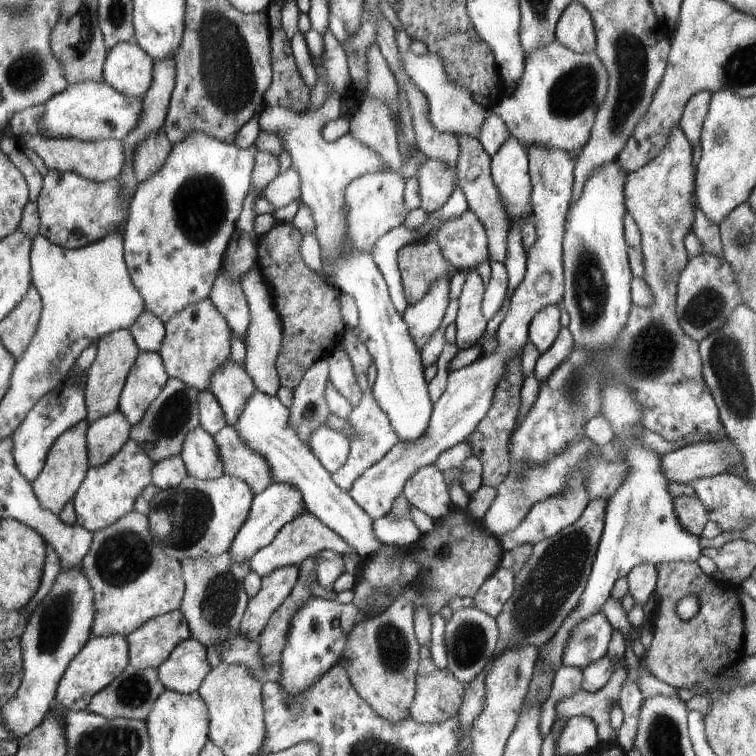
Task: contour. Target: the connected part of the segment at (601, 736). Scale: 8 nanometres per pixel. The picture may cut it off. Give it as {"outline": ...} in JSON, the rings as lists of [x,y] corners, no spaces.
{"outline":[[[616,662],[616,670],[610,676],[606,686],[592,696],[586,696],[584,689],[578,690],[576,694],[560,700],[556,704],[555,714],[569,719],[575,716],[586,716],[594,722],[600,744],[614,743],[617,732],[612,730],[610,724],[610,710],[614,704],[620,706],[620,688],[627,679],[627,670]]]}

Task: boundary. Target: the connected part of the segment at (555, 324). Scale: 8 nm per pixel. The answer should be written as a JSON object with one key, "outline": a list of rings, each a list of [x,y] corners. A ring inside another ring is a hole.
{"outline":[[[554,306],[542,308],[528,326],[528,338],[540,354],[550,350],[558,332],[560,332],[560,309]]]}

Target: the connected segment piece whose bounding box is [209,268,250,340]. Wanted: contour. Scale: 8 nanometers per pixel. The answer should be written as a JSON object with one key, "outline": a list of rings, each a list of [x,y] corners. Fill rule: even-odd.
{"outline":[[[224,268],[218,270],[209,299],[222,314],[231,330],[238,334],[240,340],[246,340],[248,326],[250,326],[250,310],[246,296],[238,282],[230,280],[224,274]]]}

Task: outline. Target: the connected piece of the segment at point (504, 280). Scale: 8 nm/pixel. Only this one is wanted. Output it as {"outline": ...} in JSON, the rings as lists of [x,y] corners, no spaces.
{"outline":[[[488,259],[488,264],[491,274],[485,285],[481,308],[487,322],[490,322],[508,298],[508,275],[506,267],[500,262]]]}

